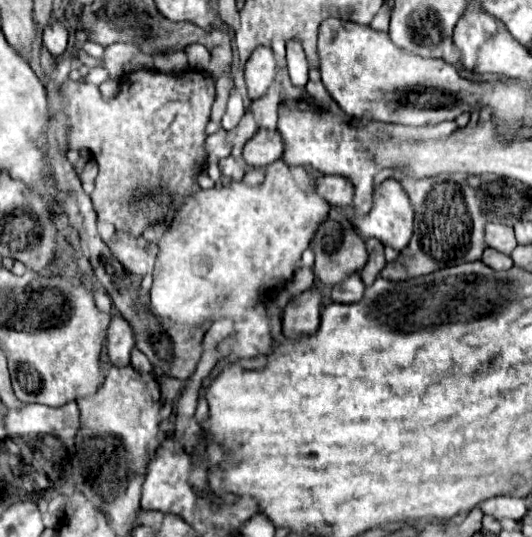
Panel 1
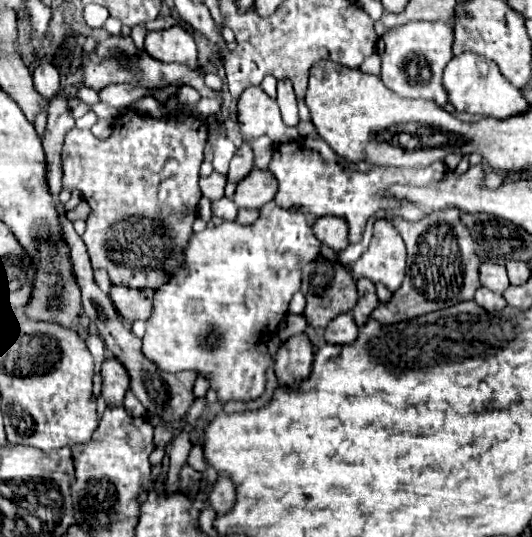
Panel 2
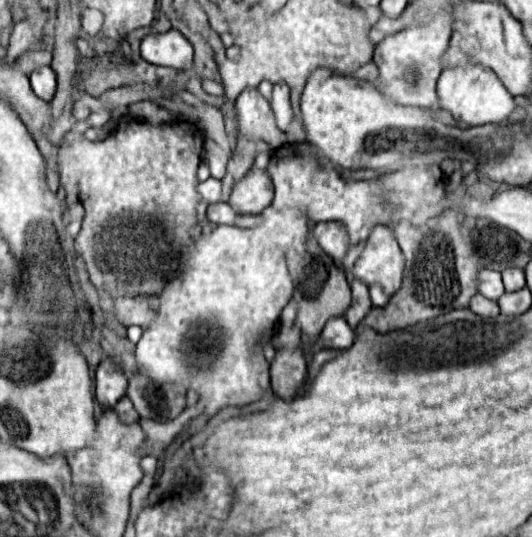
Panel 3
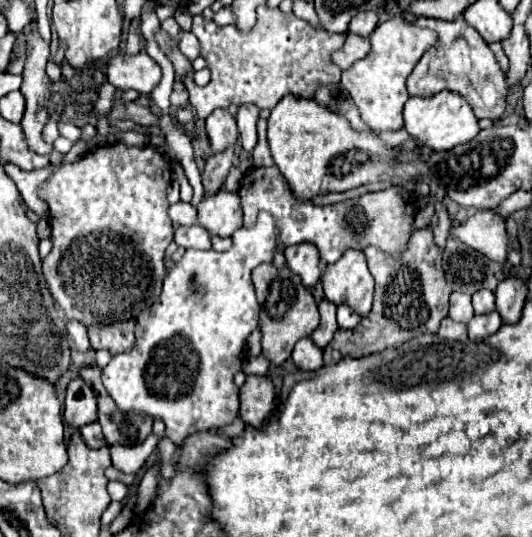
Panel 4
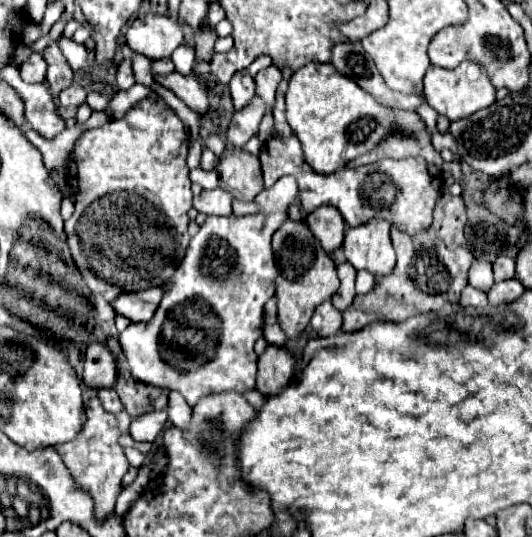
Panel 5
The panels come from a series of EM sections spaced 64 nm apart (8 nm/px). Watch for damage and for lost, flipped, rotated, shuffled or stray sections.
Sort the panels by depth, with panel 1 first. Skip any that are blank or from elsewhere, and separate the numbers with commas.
1, 2, 3, 4, 5

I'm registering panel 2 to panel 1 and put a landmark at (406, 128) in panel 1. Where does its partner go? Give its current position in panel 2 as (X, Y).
(397, 169)

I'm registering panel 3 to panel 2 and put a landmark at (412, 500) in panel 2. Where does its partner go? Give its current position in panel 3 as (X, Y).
(405, 506)

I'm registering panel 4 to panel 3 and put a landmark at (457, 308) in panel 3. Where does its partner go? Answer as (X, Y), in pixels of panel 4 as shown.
(425, 331)

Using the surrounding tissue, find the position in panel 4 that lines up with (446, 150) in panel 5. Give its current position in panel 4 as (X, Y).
(426, 183)

